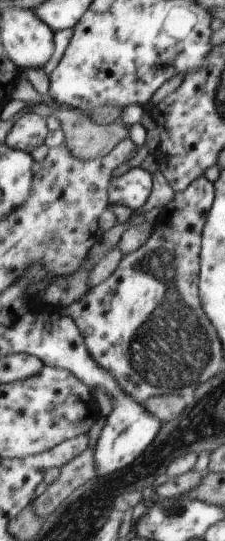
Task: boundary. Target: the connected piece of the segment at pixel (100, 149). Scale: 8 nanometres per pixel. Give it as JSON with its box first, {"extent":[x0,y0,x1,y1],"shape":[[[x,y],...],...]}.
{"extent":[62,113,129,159],"shape":[[[69,113],[69,117],[63,120],[62,130],[65,133],[65,145],[69,145],[69,150],[78,158],[92,159],[96,157],[105,157],[118,143],[123,139],[129,138],[129,126],[122,121],[113,121],[113,125],[103,125],[103,127],[95,127],[93,123],[89,123],[89,118],[81,115],[73,117],[73,113]]]}

